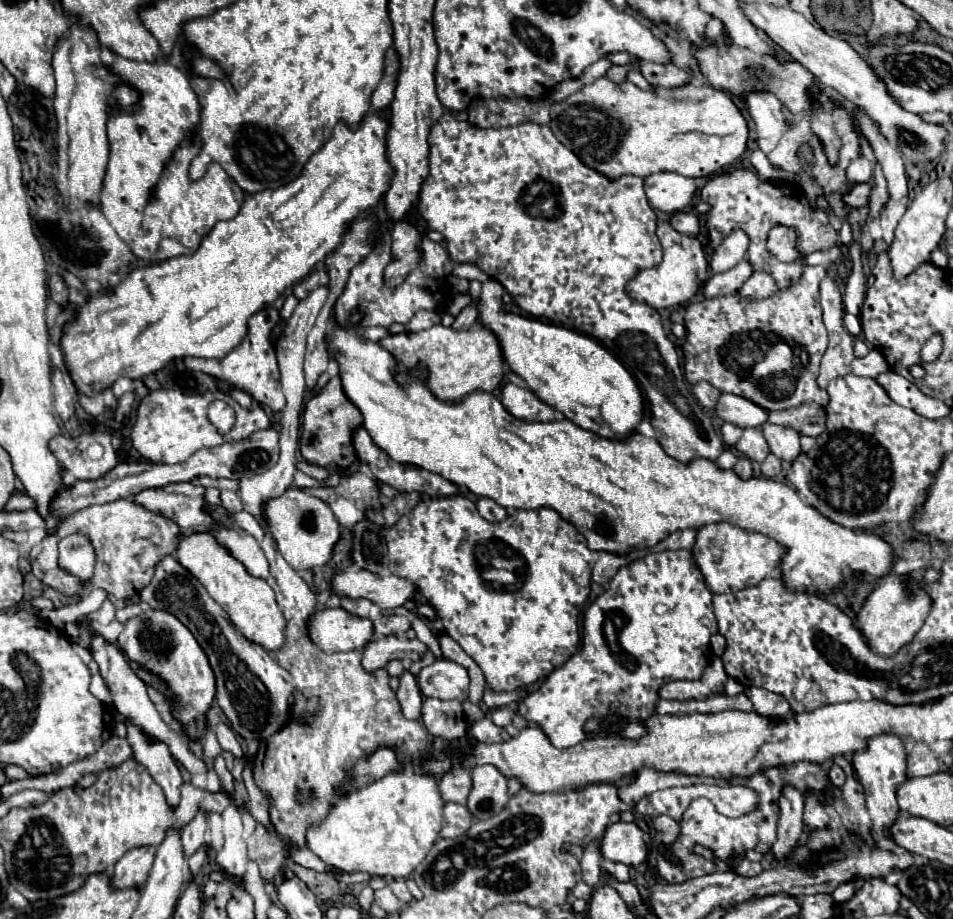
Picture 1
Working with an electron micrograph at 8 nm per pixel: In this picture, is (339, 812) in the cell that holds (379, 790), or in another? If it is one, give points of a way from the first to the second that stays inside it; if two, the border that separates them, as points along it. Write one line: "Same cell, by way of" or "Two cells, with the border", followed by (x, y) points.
Same cell, by way of (352, 810)

